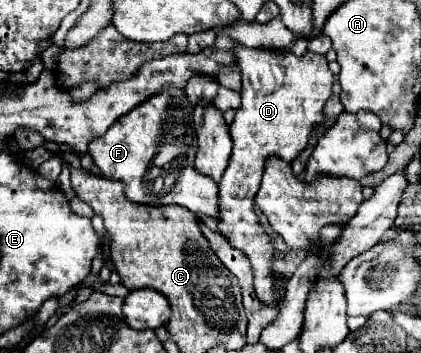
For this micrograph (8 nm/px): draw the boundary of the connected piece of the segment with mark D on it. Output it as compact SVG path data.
M235 44L233 50L243 76L243 88L241 88L243 102L241 108L237 108L233 124L229 126L233 138L233 154L219 182L219 194L221 194L219 232L227 236L233 248L249 256L255 274L255 292L261 302L273 304L275 286L273 286L271 258L275 250L271 246L269 236L259 226L253 198L261 184L265 158L277 154L283 160L291 162L307 146L311 128L323 120L323 104L331 98L333 82L325 55L307 51L301 58L297 58L289 50L247 48L243 44Z

